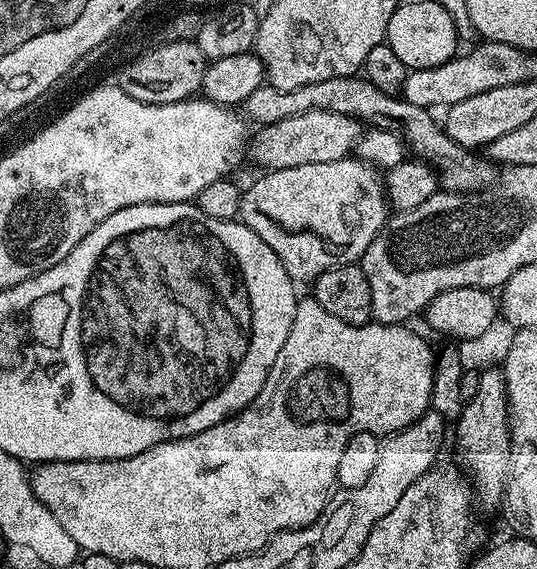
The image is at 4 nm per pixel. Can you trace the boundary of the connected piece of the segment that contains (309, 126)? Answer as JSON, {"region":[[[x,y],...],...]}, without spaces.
{"region":[[[315,109],[282,119],[279,123],[270,123],[256,132],[250,141],[251,160],[253,157],[261,165],[261,170],[271,171],[302,167],[305,163],[334,163],[334,159],[349,156],[360,142],[362,125],[353,117],[338,115],[338,111]]]}

